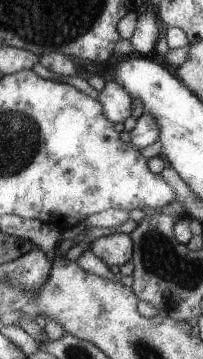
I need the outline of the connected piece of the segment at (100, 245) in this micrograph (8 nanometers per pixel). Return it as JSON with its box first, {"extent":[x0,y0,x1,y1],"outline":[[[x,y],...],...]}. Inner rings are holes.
{"extent":[90,233,134,267],"outline":[[[115,233],[110,236],[99,237],[90,243],[90,249],[108,267],[121,267],[128,260],[134,258],[134,241],[129,234]]]}

